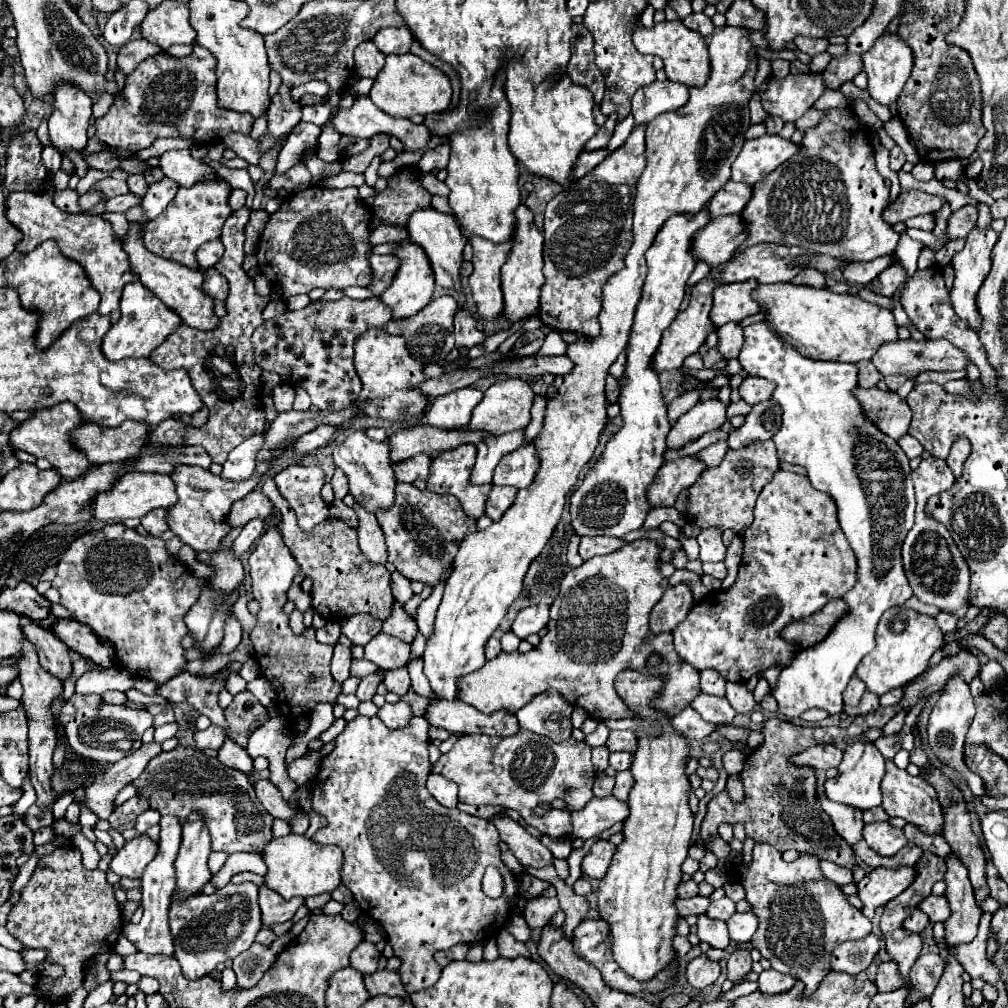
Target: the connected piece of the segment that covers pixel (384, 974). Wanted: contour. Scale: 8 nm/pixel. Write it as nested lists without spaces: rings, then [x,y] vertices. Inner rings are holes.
[[[378,970],[376,974],[366,974],[364,984],[366,984],[370,996],[386,994],[386,996],[408,998],[408,994],[400,982],[400,974],[392,972],[392,970]]]

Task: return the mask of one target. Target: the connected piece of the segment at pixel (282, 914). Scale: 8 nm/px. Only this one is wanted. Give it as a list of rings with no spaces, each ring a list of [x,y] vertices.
[[[258,886],[258,904],[262,910],[262,924],[270,928],[272,924],[292,920],[294,912],[304,904],[304,898],[290,898],[284,900],[274,890],[268,890],[268,886]]]

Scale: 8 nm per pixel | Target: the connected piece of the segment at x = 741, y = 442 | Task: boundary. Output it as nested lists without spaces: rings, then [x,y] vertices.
[[[774,400],[760,402],[752,406],[752,412],[746,416],[746,422],[728,434],[728,448],[736,450],[752,442],[768,440],[776,434],[780,422],[782,422],[782,412],[780,408],[774,406]]]

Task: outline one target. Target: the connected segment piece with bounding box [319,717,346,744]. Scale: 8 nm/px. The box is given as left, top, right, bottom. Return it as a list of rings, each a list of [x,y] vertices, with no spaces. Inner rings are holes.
[[[343,717],[335,719],[334,723],[319,735],[319,739],[325,744],[332,741],[338,734],[340,734],[340,732],[342,732],[345,725],[346,720],[344,720]]]

